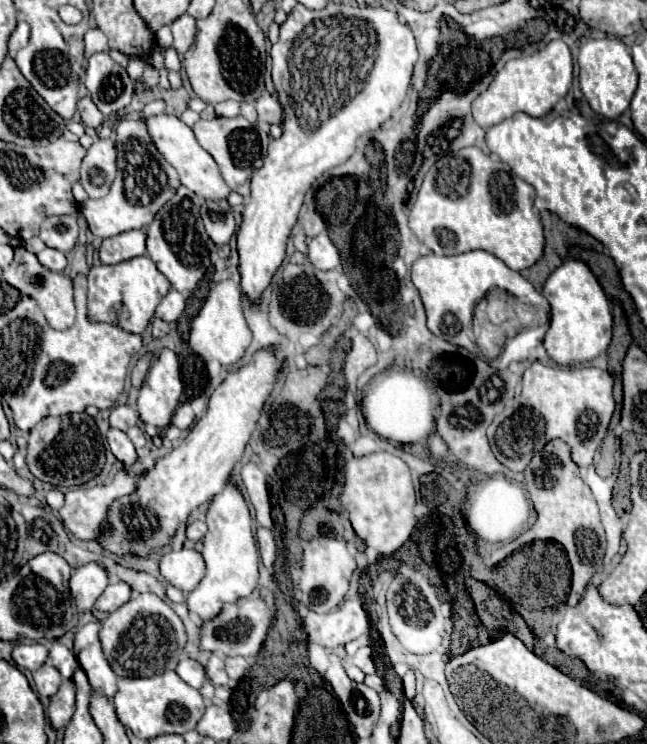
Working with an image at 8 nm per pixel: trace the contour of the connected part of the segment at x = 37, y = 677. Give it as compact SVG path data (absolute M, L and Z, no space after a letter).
M43 664L37 672L33 672L33 682L35 682L35 688L37 688L37 694L39 696L45 696L45 698L51 698L59 686L61 686L61 674L57 672L57 668L53 668L53 664Z

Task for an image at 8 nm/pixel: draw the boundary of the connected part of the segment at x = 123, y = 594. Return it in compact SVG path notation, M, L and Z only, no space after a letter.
M113 582L105 588L105 592L95 602L95 612L103 616L103 612L115 612L121 604L131 598L131 588L125 582Z

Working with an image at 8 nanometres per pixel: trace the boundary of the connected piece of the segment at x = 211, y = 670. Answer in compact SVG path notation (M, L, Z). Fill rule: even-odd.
M213 654L213 656L209 658L205 670L207 670L209 680L211 680L215 686L219 686L219 684L227 684L227 682L229 682L227 672L225 672L225 664L223 664L223 658L219 658L219 656Z

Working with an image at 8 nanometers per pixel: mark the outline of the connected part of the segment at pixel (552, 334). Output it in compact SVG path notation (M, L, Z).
M565 260L555 272L551 272L551 276L547 278L545 286L543 286L543 296L547 298L547 302L551 304L551 326L545 334L545 350L547 354L559 364L559 366L577 366L583 362L591 362L595 360L601 352L607 350L609 342L611 342L611 326L613 326L613 316L609 312L609 300L603 292L603 288L599 286L597 278L593 276L593 272L579 260Z

